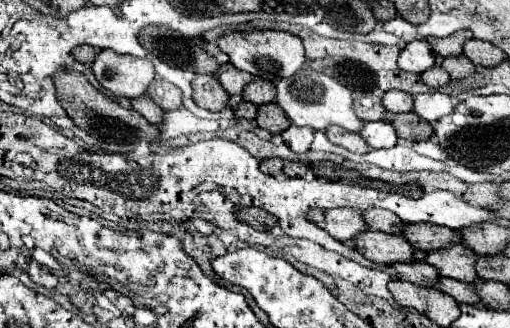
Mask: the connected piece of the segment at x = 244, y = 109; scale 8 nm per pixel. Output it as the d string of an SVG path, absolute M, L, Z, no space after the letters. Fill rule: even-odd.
M239 101L239 103L235 103L235 107L233 107L233 113L235 113L235 117L243 117L243 119L255 119L255 115L257 115L257 107L253 105L253 103L249 103L249 101Z

